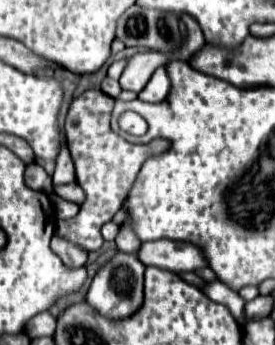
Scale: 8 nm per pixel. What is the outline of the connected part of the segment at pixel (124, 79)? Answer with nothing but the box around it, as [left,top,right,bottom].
[119,51,167,93]

